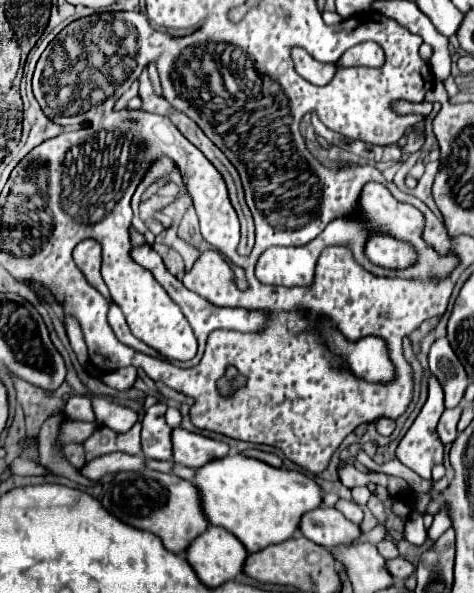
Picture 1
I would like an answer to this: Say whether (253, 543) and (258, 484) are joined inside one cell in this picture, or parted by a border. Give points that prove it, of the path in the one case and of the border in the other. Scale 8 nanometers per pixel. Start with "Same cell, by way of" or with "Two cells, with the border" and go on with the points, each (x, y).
Same cell, by way of (252, 503)

